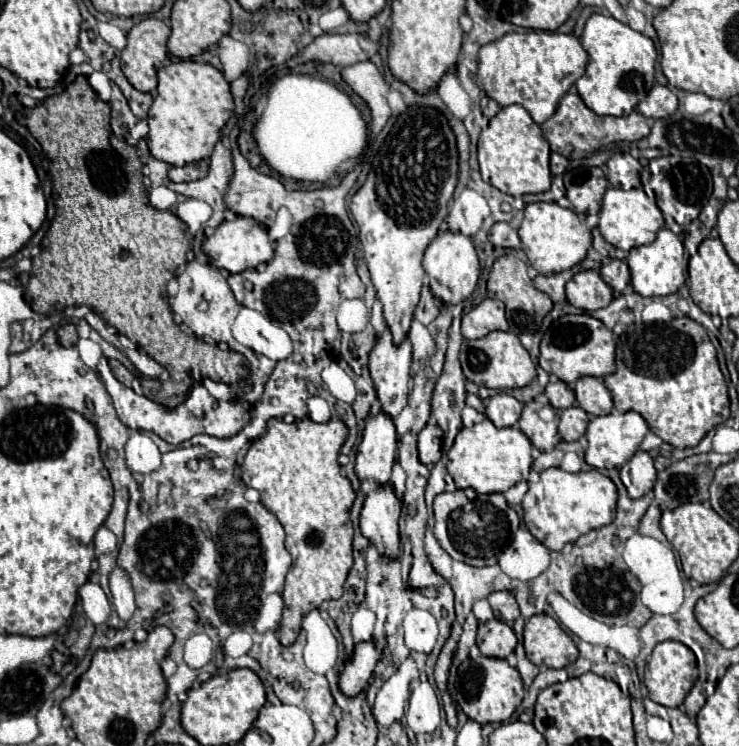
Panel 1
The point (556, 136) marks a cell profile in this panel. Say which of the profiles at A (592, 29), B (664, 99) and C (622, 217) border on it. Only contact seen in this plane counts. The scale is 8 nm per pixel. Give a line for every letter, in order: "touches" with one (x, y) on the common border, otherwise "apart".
A: touches (595, 111)
B: touches (643, 114)
C: apart

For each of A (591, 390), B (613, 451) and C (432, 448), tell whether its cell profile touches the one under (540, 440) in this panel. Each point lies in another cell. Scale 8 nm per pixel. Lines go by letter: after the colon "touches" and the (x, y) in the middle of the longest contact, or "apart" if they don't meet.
A: apart
B: apart
C: apart

